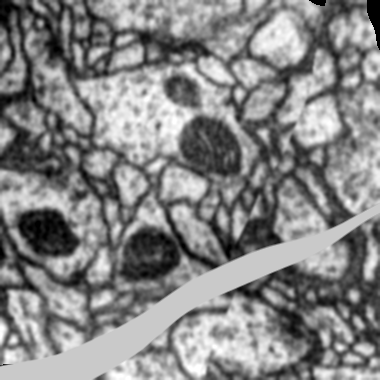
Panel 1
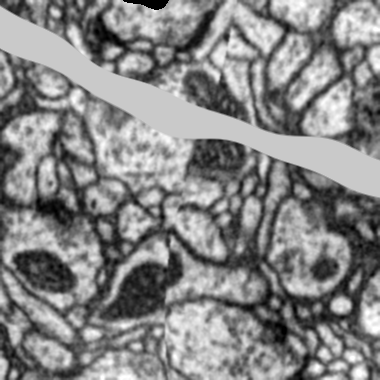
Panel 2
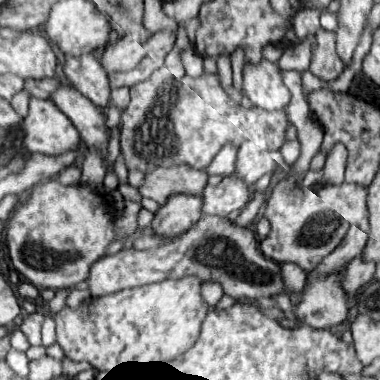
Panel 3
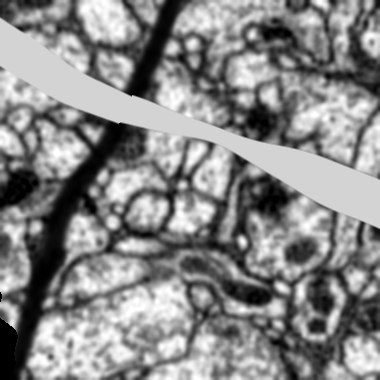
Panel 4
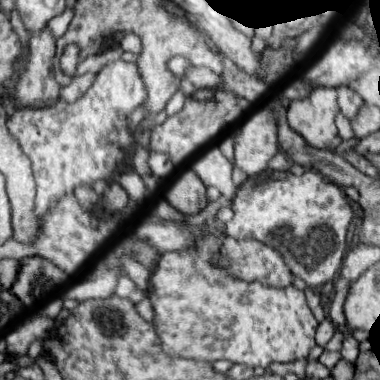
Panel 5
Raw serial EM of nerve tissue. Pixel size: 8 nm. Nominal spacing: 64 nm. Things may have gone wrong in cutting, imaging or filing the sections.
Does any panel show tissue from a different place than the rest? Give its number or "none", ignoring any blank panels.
none

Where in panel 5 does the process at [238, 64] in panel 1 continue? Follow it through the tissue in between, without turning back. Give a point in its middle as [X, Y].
[233, 44]

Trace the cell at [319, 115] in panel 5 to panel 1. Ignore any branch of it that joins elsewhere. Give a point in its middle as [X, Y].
[318, 123]

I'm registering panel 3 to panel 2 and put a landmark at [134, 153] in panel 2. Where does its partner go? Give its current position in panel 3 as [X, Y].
[252, 129]

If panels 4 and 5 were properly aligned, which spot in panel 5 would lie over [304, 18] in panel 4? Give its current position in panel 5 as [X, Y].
[80, 31]

